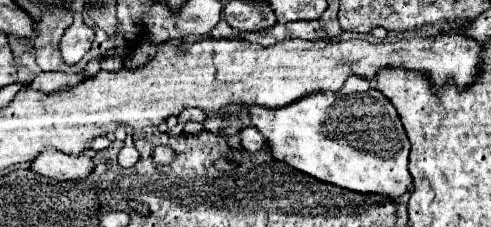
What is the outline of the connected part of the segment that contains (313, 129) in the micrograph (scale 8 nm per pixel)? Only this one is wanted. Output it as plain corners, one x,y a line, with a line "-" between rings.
348,77
340,93
312,93
312,97
300,97
300,101
284,105
284,109
264,109
262,105
252,105
248,115
252,125
266,137
272,157
312,175
318,181
358,193
380,193
392,199
412,189
412,175
408,173
410,143
406,131
388,97
384,97
364,77

